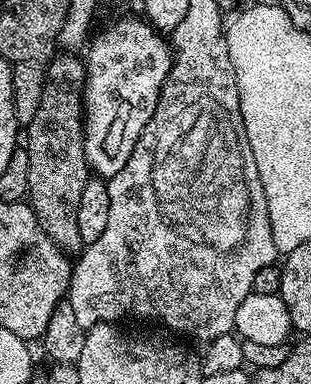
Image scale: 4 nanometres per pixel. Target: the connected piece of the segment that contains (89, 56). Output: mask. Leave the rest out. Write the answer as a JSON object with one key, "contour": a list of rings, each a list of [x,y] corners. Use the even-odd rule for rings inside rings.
{"contour":[[[137,18],[116,20],[99,35],[97,32],[84,51],[84,151],[91,172],[107,181],[128,165],[128,157],[132,157],[132,149],[136,149],[144,125],[148,125],[152,113],[156,113],[160,89],[172,62],[167,36],[159,33],[145,18]]]}

